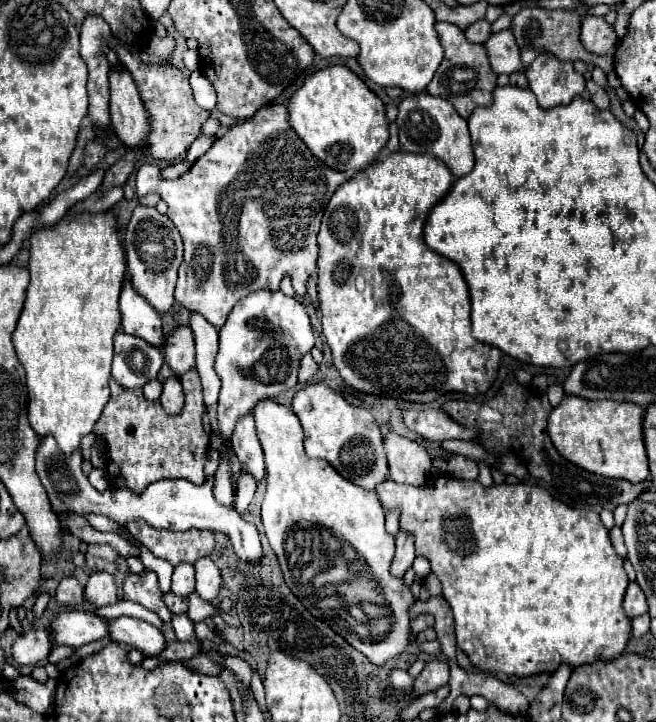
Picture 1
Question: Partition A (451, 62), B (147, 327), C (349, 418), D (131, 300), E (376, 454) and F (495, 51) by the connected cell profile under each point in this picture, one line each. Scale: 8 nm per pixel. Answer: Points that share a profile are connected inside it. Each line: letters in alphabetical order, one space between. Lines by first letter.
A
B D
C E
F

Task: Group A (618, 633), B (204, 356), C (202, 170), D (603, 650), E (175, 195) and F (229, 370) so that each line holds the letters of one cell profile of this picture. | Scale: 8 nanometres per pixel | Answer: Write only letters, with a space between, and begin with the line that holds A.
A D
B
C E
F

